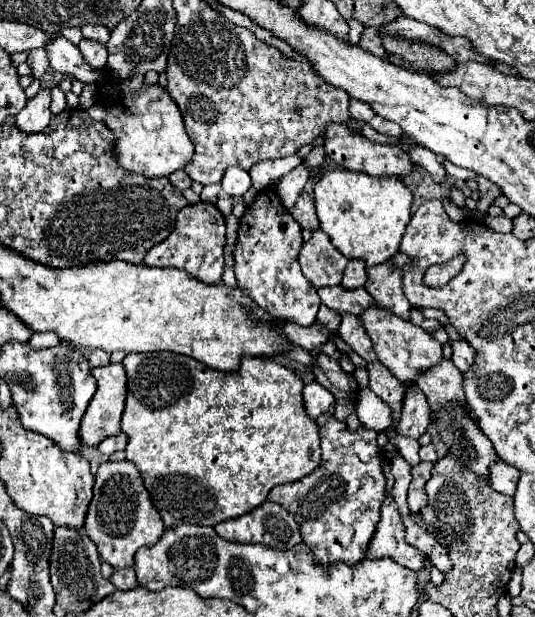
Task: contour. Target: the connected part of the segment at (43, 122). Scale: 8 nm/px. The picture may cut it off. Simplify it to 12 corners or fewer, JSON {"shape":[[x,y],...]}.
{"shape":[[40,88],[16,116],[16,126],[42,132],[52,118],[50,90]]}

